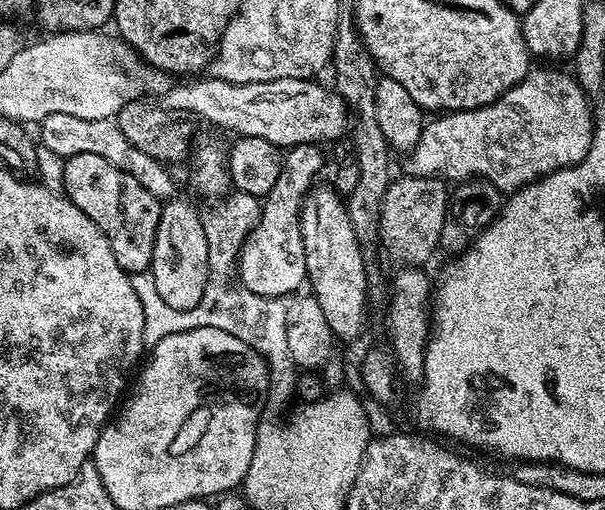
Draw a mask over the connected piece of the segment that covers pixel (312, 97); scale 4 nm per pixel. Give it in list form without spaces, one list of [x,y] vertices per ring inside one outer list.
[[[205,76],[177,82],[161,97],[161,103],[165,109],[189,112],[234,135],[264,138],[280,148],[318,145],[337,140],[344,133],[346,135],[351,126],[351,113],[346,101],[334,89],[327,89],[318,82],[314,79],[283,78],[235,84]]]

